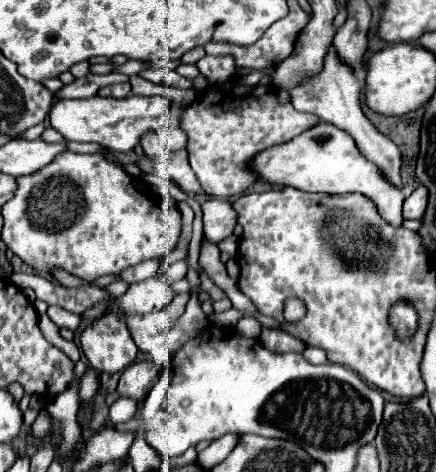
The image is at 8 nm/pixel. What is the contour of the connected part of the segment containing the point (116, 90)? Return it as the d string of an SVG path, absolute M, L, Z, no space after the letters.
M116 83L116 85L103 87L98 91L98 95L102 97L114 97L116 99L128 97L128 93L130 93L130 83Z

